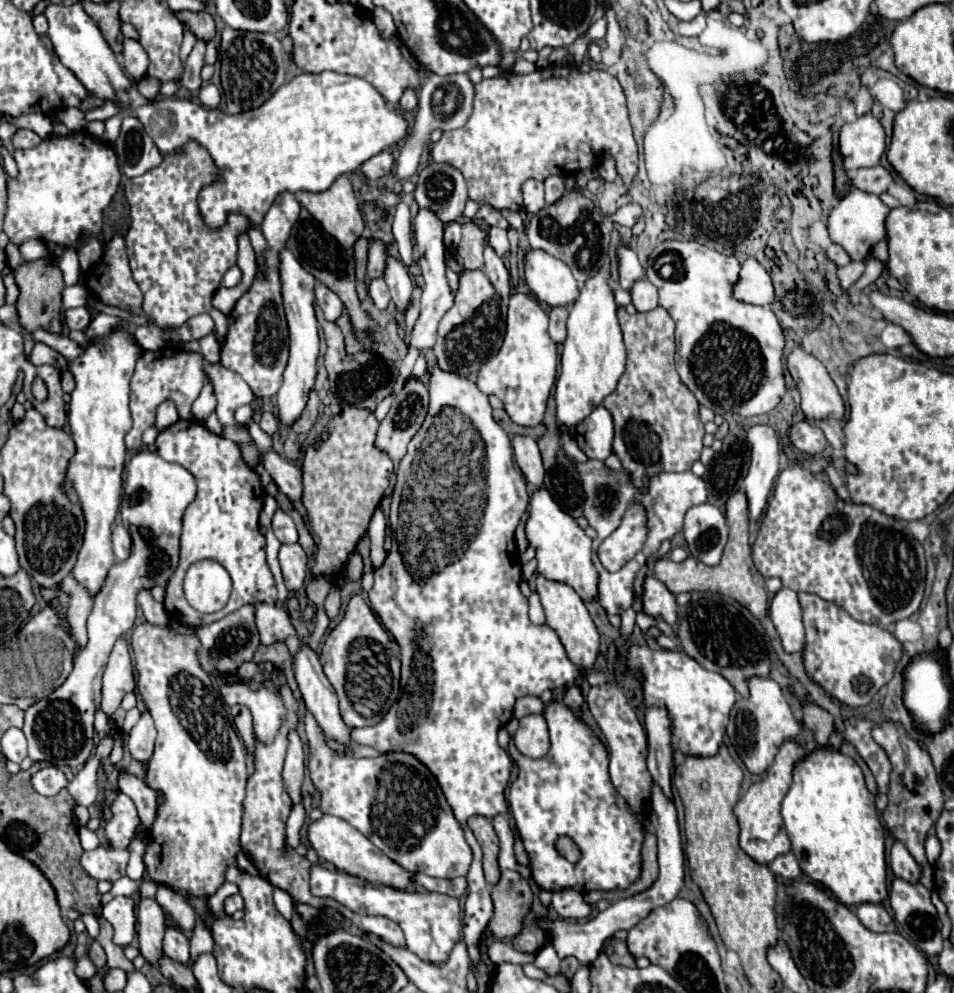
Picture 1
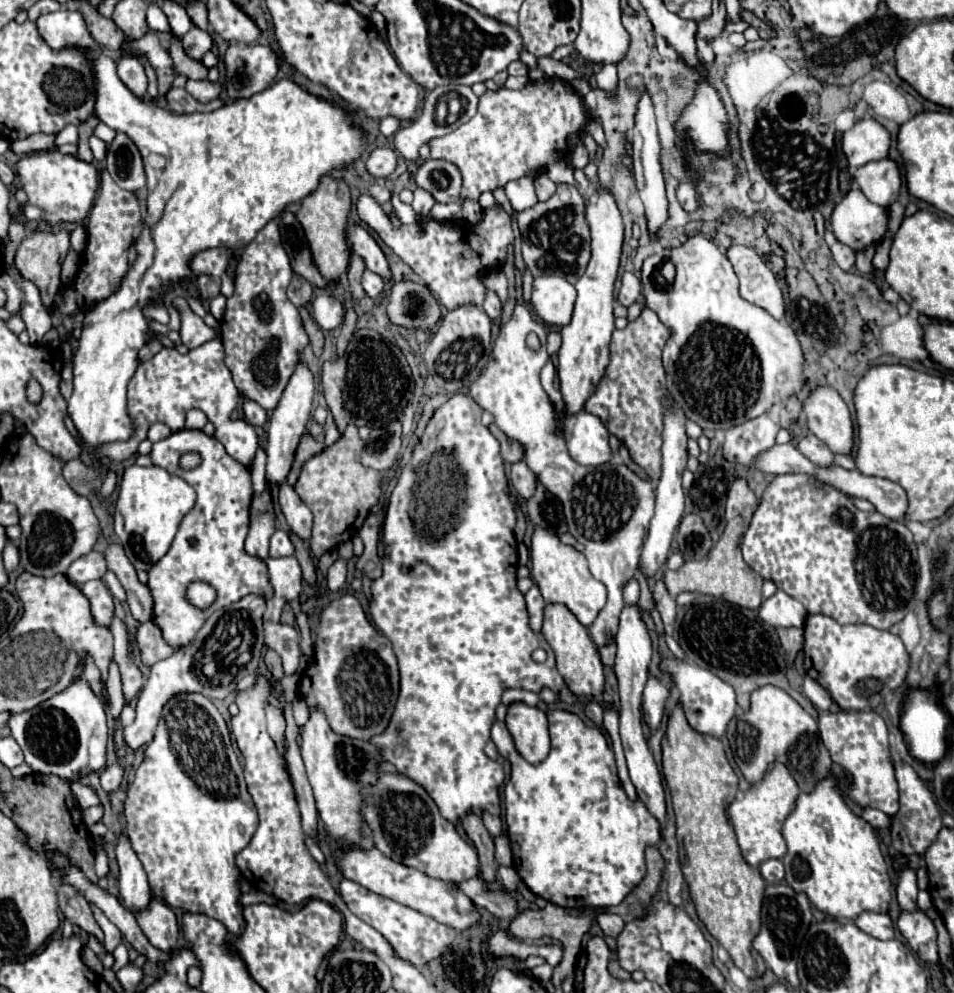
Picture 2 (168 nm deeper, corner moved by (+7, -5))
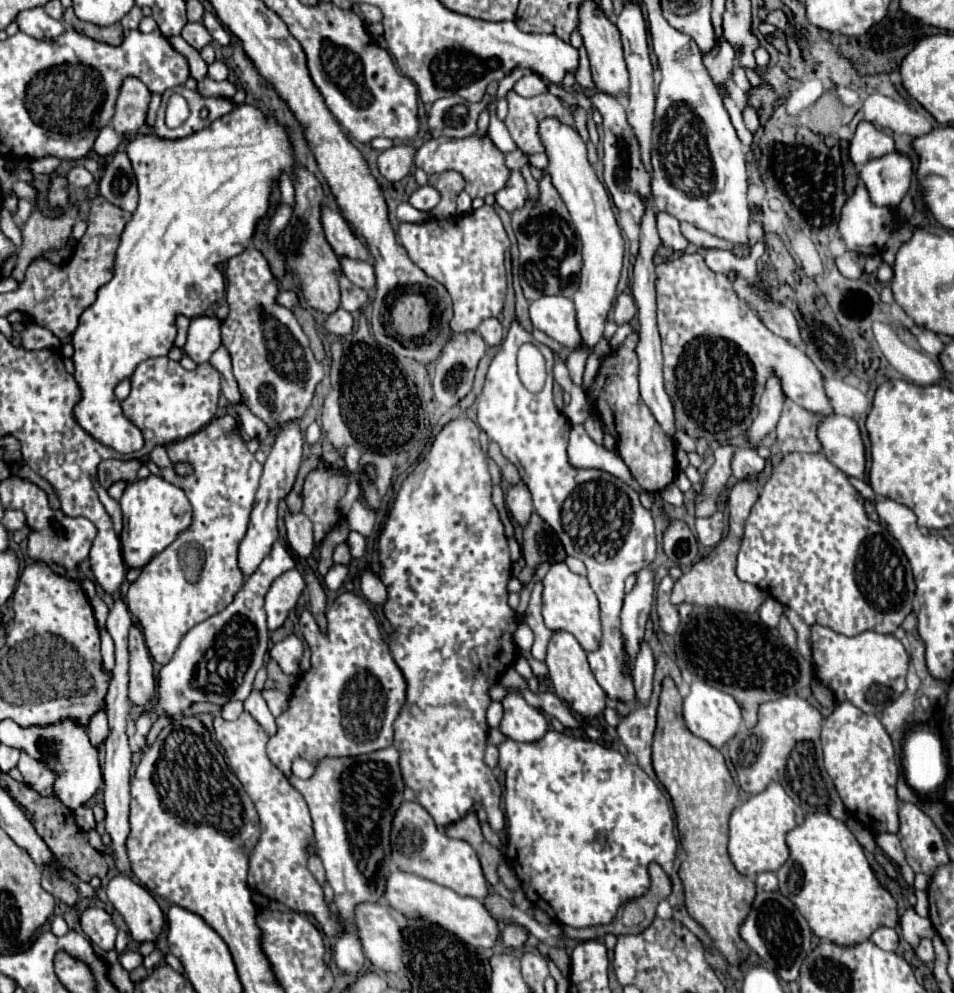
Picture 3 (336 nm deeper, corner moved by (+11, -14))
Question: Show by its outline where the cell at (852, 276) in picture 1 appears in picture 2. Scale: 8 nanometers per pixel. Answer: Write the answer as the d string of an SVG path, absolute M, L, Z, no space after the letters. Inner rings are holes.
M869 247L869 249L859 251L859 253L857 253L857 263L855 263L855 267L857 267L861 273L873 273L873 263L871 263L873 255L875 255L875 247Z

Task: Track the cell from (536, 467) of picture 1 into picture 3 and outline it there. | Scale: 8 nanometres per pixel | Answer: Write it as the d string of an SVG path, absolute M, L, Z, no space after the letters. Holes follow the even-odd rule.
M519 482L517 486L511 486L507 496L505 496L505 502L507 502L507 508L511 512L511 516L521 524L525 526L531 512L533 512L533 500L531 500L531 494L529 494L529 488Z

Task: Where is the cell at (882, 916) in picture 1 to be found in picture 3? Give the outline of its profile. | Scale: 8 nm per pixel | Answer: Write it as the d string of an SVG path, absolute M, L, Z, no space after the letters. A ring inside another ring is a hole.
M877 928L873 934L871 934L871 940L881 948L881 950L895 950L897 948L897 934L893 928Z

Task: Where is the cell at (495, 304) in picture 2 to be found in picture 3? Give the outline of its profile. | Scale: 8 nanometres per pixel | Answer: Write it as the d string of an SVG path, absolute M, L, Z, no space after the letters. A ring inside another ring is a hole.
M487 318L485 322L481 322L481 326L477 328L477 332L483 336L483 340L489 344L489 346L495 346L501 342L503 338L503 330L501 330L501 324L497 318Z

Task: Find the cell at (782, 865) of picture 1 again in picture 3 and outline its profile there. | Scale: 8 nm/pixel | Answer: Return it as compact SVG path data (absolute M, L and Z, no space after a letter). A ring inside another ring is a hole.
M761 872L757 876L757 886L763 890L777 890L777 876L775 872Z

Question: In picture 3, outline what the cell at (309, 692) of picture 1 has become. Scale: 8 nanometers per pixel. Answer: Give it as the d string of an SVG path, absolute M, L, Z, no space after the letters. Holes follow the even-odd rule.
M387 746L385 750L375 750L361 756L321 758L315 762L315 772L311 778L289 778L289 782L303 794L311 810L317 854L323 860L327 880L335 890L339 916L349 922L333 948L335 962L343 972L359 972L365 962L361 942L355 934L353 908L367 900L379 902L389 868L393 868L389 832L393 814L403 802L405 786L397 762L399 752L393 746Z

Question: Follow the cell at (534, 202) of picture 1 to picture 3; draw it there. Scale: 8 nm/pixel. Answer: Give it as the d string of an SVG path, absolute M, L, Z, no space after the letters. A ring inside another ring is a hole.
M519 170L511 172L511 178L509 178L507 186L503 190L499 190L495 194L495 198L497 198L497 204L501 208L505 208L509 214L513 210L519 210L521 206L525 206L525 202L527 202L527 186L525 186L525 178L521 178Z

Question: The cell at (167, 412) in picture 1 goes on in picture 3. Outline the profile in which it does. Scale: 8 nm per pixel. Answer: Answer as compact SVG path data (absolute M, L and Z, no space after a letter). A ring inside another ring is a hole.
M159 444L159 446L155 446L153 450L151 450L151 454L149 454L149 458L159 466L159 468L165 468L165 466L171 466L171 460L169 460L169 456L167 456L167 452L165 452L165 446L163 444Z

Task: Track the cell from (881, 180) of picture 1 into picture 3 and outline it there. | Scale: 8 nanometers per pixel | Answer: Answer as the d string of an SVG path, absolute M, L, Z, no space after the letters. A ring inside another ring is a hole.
M887 154L875 160L869 160L861 172L859 180L865 184L871 202L875 206L897 206L907 194L911 184L913 164L903 154Z

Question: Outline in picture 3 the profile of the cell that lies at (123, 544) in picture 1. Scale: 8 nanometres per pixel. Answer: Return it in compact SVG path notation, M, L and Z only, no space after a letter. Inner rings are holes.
M137 624L129 630L129 654L129 700L137 706L147 706L155 694L155 678L151 656Z

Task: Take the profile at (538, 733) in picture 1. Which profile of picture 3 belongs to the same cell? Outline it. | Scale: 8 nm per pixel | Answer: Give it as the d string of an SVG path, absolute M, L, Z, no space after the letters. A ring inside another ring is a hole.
M513 688L503 698L503 708L505 708L505 714L499 724L499 730L511 740L537 742L549 730L549 722L545 714L529 706L525 698Z

